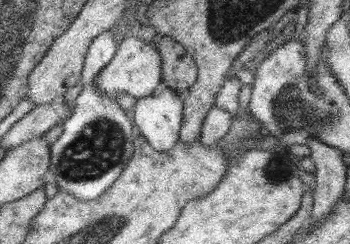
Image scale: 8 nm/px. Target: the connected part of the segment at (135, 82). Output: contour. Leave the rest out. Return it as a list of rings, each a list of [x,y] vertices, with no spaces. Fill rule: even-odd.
[[[131,34],[119,38],[117,51],[114,58],[102,68],[97,74],[95,86],[109,94],[110,98],[116,99],[118,94],[125,92],[136,99],[150,96],[156,90],[156,86],[163,80],[161,69],[161,56],[157,48],[150,42],[144,41],[140,36],[134,37]]]

